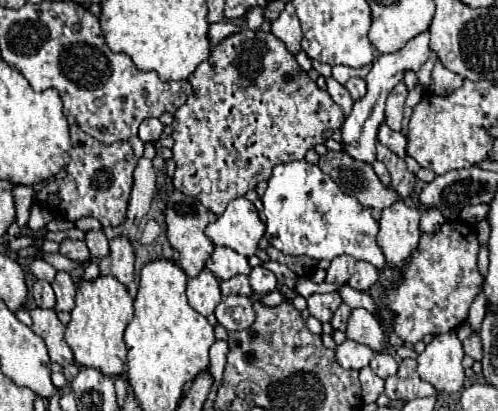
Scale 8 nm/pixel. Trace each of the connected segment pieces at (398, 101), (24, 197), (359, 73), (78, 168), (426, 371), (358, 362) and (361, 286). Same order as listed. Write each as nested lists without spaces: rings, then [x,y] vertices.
[[[404,83],[396,85],[388,99],[386,99],[386,125],[392,131],[400,131],[402,129],[402,117],[404,117],[404,101],[406,101],[408,89]]]
[[[16,185],[14,193],[16,193],[16,213],[18,213],[16,223],[20,227],[24,227],[28,223],[28,215],[30,215],[30,209],[32,209],[32,187]]]
[[[336,65],[336,75],[332,75],[339,83],[345,84],[352,77],[364,77],[368,73],[370,67],[364,67],[364,69],[354,69],[342,65]]]
[[[70,125],[70,163],[66,165],[66,175],[60,181],[48,183],[40,193],[38,201],[44,201],[50,193],[58,193],[62,197],[60,215],[68,221],[78,221],[82,217],[94,217],[102,223],[102,227],[116,227],[126,219],[126,207],[132,191],[132,173],[138,159],[132,153],[132,147],[126,141],[116,141],[104,145],[96,141],[92,135],[84,133],[80,125]]]
[[[456,331],[436,335],[418,355],[418,375],[438,391],[456,393],[464,385],[462,341]]]
[[[346,339],[342,345],[338,345],[334,353],[336,353],[336,361],[340,367],[356,369],[356,371],[366,367],[370,363],[370,359],[374,357],[372,349],[368,349],[366,345],[360,345],[356,341],[350,341],[350,339]]]
[[[366,261],[356,263],[356,273],[350,277],[348,285],[356,291],[368,291],[378,281],[378,269],[374,265],[368,265]]]

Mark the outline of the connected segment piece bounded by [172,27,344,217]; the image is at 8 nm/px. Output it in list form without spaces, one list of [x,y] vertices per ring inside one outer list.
[[[244,27],[240,33],[226,37],[212,49],[212,55],[198,65],[188,81],[192,85],[192,95],[174,113],[172,123],[172,153],[176,161],[174,187],[196,197],[218,217],[232,199],[254,189],[258,181],[268,181],[276,165],[302,161],[306,151],[330,139],[344,119],[340,105],[336,105],[326,91],[318,89],[316,83],[300,71],[294,55],[288,53],[286,45],[272,33],[250,31]]]

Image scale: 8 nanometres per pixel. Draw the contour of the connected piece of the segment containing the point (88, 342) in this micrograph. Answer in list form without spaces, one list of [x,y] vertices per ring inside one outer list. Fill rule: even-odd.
[[[100,275],[94,281],[80,281],[76,291],[76,305],[70,311],[72,319],[66,325],[66,343],[74,351],[74,359],[82,367],[96,367],[108,375],[126,371],[124,331],[132,319],[132,299],[128,289],[112,275]]]

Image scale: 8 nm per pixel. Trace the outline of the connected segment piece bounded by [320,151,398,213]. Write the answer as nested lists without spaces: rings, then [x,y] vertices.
[[[328,151],[328,155],[320,157],[320,169],[330,175],[346,195],[356,197],[362,207],[370,207],[374,213],[380,213],[398,201],[398,193],[380,183],[372,165],[364,165],[362,161],[348,157],[344,151]]]

